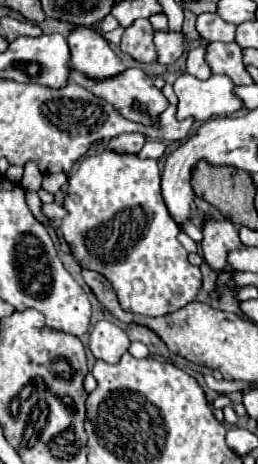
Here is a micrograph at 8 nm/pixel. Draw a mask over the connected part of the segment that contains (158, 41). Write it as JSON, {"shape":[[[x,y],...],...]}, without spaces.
{"shape":[[[156,30],[154,32],[154,44],[158,50],[158,62],[160,64],[172,64],[186,52],[186,34],[182,30],[180,32]]]}

